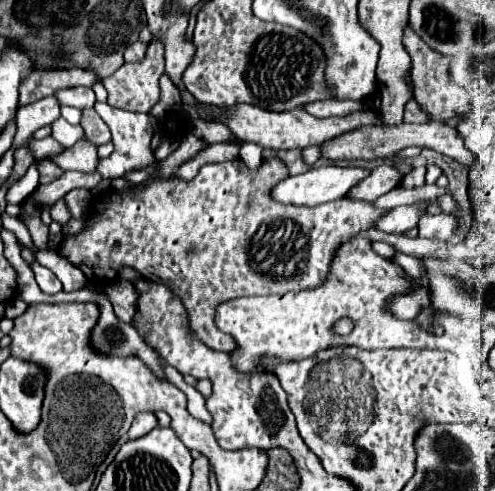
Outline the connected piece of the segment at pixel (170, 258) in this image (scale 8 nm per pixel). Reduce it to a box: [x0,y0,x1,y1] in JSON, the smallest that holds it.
[60,159,388,353]

